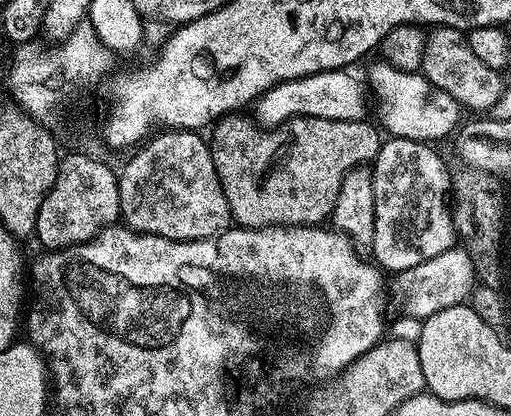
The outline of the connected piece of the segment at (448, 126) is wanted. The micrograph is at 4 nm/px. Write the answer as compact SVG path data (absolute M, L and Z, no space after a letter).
M378 60L367 70L367 78L365 77L365 86L369 91L370 97L375 97L375 114L379 117L378 125L382 127L392 138L408 138L414 142L425 142L435 144L438 138L443 138L447 133L454 131L460 125L461 107L458 102L453 100L453 96L449 96L445 92L436 90L428 78L423 77L419 72L401 72L397 68L393 68L385 60Z

